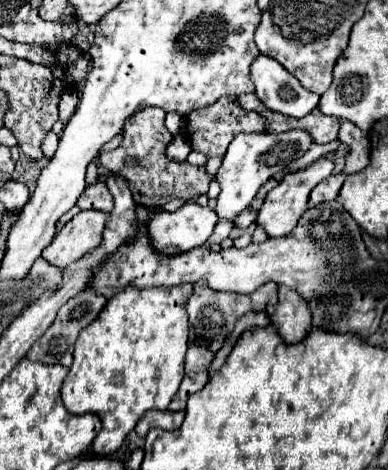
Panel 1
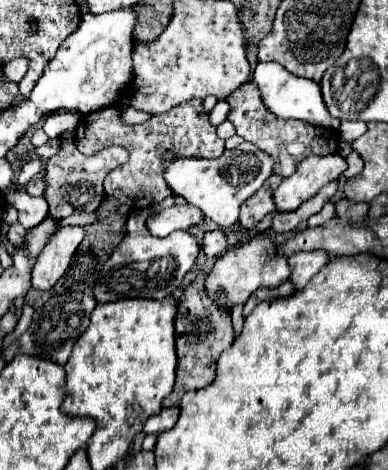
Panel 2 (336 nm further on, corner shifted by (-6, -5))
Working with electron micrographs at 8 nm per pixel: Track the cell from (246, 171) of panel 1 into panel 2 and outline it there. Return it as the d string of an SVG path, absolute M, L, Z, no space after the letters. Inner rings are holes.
M243 142L235 150L225 150L225 154L215 160L179 158L167 166L165 180L175 196L185 196L187 202L203 210L207 218L223 228L231 228L233 224L237 224L241 204L263 186L263 182L273 174L273 168L275 158L271 158L257 146Z

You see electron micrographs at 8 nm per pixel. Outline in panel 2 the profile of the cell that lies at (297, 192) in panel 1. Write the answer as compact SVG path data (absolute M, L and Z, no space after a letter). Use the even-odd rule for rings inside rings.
M339 154L309 156L301 162L295 174L283 178L273 194L275 210L291 212L297 210L305 200L313 198L323 186L337 180L347 170L345 158Z

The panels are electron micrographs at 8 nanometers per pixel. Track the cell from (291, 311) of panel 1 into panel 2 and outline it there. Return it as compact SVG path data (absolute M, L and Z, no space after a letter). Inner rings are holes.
M313 250L313 252L299 252L289 256L289 266L291 266L291 276L289 280L295 284L297 290L303 290L305 284L329 262L327 252L323 250Z

